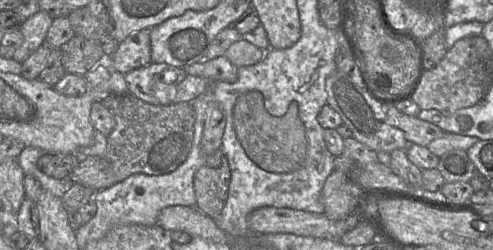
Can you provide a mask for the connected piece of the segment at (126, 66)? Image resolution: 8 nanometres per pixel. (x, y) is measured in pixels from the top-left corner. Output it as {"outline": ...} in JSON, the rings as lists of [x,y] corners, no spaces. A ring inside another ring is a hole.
{"outline":[[[143,29],[130,34],[119,43],[114,54],[107,59],[107,63],[112,71],[124,75],[152,63],[150,29]]]}

